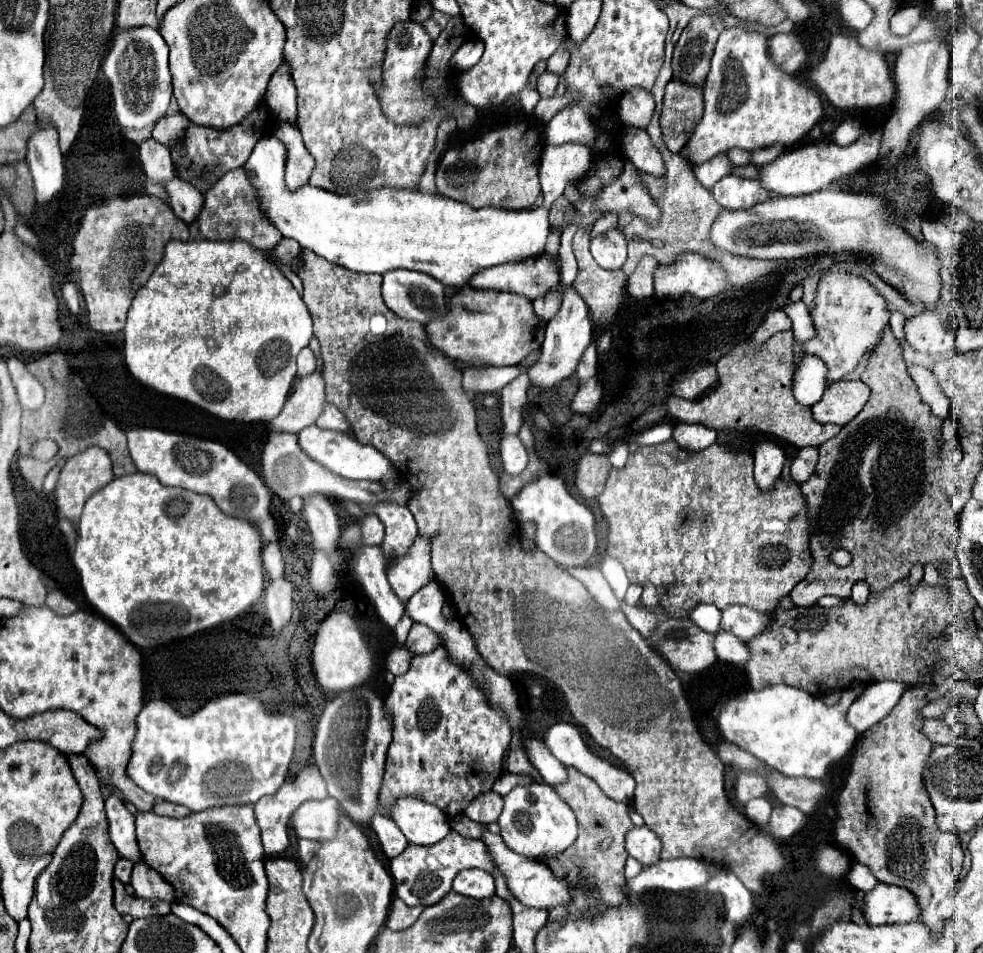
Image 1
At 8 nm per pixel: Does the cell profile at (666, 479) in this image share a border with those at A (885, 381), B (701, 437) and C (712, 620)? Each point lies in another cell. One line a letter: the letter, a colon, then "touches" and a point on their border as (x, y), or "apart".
A: touches (808, 540)
B: touches (691, 451)
C: touches (702, 603)

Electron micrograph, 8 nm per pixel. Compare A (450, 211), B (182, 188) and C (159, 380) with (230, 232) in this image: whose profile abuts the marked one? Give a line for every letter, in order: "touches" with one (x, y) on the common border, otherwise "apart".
A: touches (260, 206)
B: touches (202, 207)
C: touches (235, 239)

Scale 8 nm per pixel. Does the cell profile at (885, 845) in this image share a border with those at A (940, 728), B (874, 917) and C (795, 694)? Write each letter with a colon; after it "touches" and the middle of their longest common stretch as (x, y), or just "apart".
A: touches (925, 734)
B: touches (909, 891)
C: touches (855, 742)

